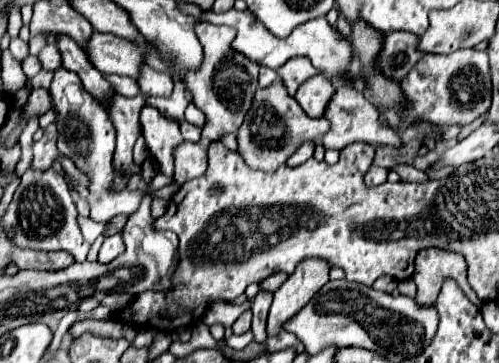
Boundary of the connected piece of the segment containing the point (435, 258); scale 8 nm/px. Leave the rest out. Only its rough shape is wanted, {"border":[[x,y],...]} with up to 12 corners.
{"border":[[423,249],[413,281],[417,305],[433,307],[445,279],[477,309],[467,265],[453,251]]}

